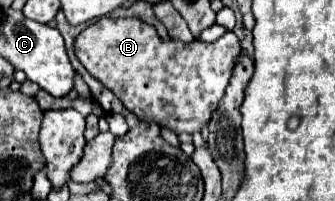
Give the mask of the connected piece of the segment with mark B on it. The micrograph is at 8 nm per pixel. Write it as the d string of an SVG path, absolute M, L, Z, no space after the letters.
M102 17L100 21L86 27L76 39L76 57L86 67L86 71L96 77L104 87L108 87L130 113L148 123L158 123L164 129L180 133L196 133L208 127L216 105L226 93L228 81L232 77L232 65L240 59L242 47L238 37L230 31L216 39L214 43L204 41L178 41L178 39L160 39L156 29L140 19L110 19Z

